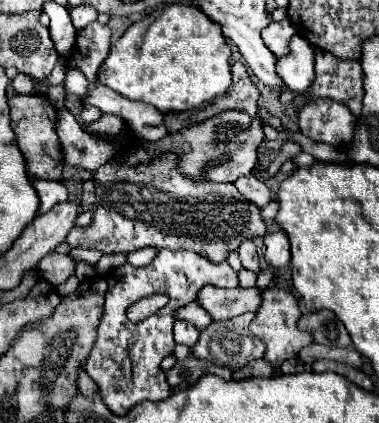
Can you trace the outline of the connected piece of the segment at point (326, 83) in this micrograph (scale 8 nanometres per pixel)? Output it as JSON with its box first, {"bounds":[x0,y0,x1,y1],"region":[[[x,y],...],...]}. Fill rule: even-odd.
{"bounds":[306,50,362,118],"region":[[[316,50],[316,80],[312,82],[306,102],[330,98],[344,104],[356,118],[362,112],[362,66],[354,60],[338,60],[330,52]]]}

